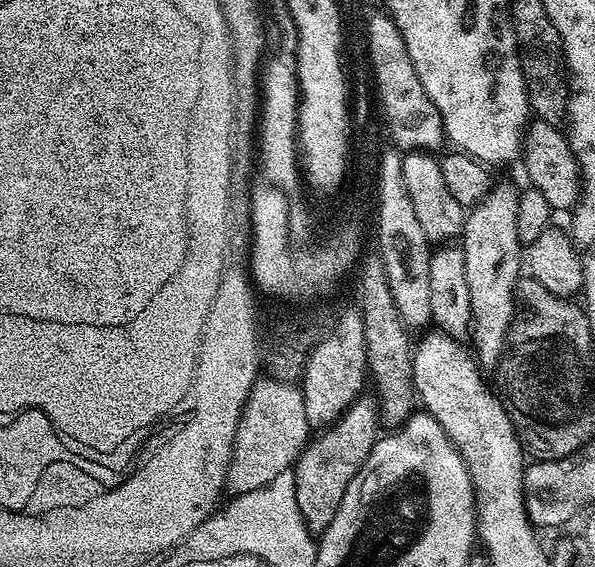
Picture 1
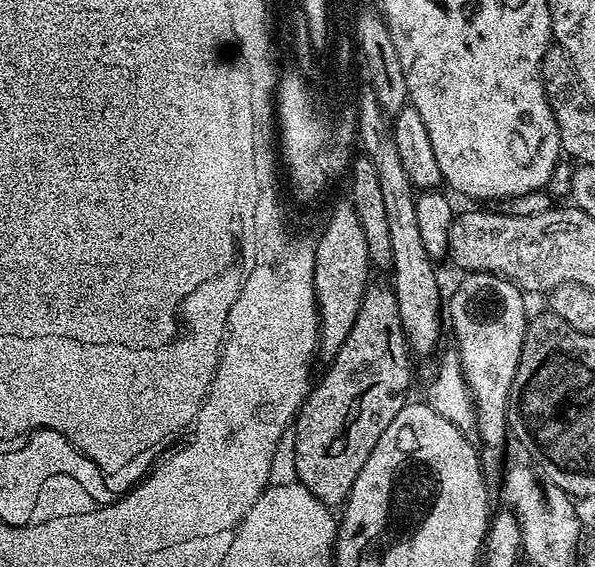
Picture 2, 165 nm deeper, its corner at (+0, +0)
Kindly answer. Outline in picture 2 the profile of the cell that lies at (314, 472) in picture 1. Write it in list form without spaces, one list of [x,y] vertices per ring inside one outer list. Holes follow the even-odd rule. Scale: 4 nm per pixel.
[[[369,283],[358,310],[358,318],[354,318],[354,326],[350,326],[350,334],[346,334],[346,342],[342,342],[335,356],[331,357],[329,364],[332,365],[309,391],[294,421],[293,452],[297,463],[297,481],[304,484],[306,490],[310,490],[310,494],[314,494],[314,498],[322,503],[340,506],[347,501],[358,474],[362,474],[362,466],[366,466],[366,458],[370,458],[370,450],[378,446],[378,438],[382,438],[386,426],[390,426],[398,410],[404,408],[409,399],[408,387],[412,384],[408,356],[410,349],[404,336],[402,318],[398,314],[396,292],[391,283]]]

